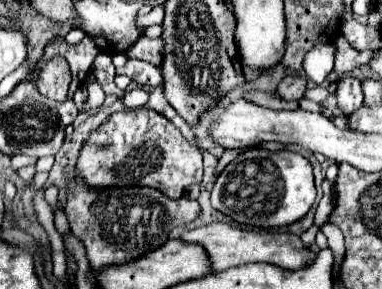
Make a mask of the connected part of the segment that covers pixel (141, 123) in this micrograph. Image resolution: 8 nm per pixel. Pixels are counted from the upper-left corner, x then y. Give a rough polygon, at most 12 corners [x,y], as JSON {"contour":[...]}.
{"contour":[[149,107],[113,113],[79,151],[91,189],[179,199],[201,151]]}

